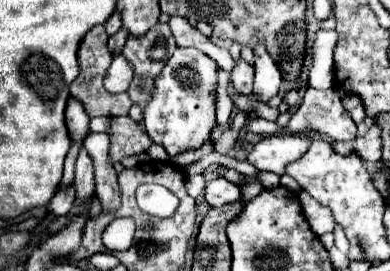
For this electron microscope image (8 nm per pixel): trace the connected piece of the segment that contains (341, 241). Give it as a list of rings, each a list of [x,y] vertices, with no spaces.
[[[339,224],[335,225],[333,234],[335,237],[335,246],[347,255],[349,251],[349,242],[345,236],[345,233],[342,232],[342,227]]]

